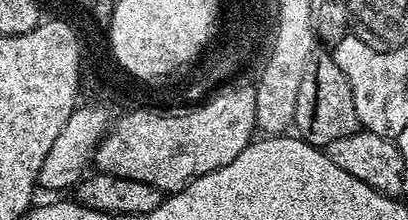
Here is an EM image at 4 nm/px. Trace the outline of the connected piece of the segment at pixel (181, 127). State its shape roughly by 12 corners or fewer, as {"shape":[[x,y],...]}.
{"shape":[[251,83],[182,118],[134,114],[92,160],[177,192],[256,134]]}

